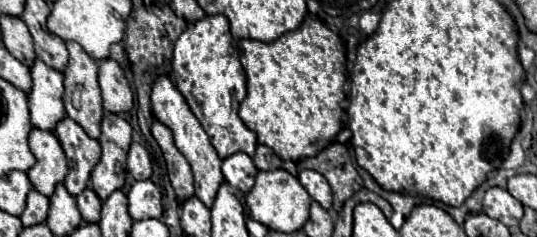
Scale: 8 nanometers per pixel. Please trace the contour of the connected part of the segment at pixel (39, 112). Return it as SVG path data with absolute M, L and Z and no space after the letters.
M35 58L31 66L31 78L33 88L27 96L29 100L29 112L31 112L31 124L41 130L55 128L57 120L65 116L63 108L63 72L47 66L43 60Z

